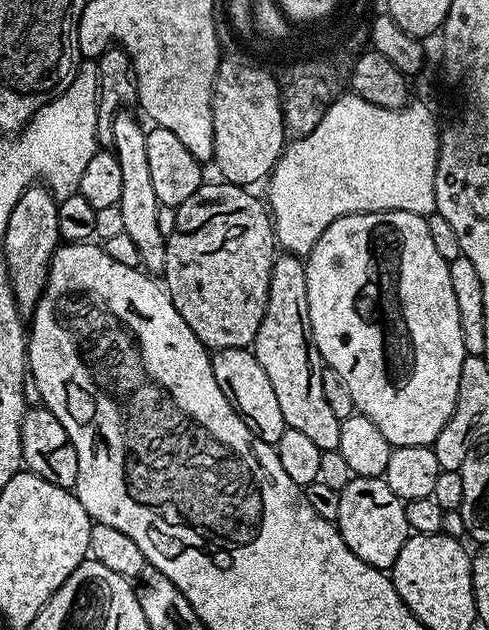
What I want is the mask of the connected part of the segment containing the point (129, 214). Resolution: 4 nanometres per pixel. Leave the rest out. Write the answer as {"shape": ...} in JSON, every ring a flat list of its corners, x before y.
{"shape":[[123,109,115,115,112,121,112,137,114,142,112,150,120,161,124,180,124,190,120,193,117,207,124,220,124,231,132,237,136,247,140,249,140,257,145,270,150,273,165,272,166,270,166,237,160,233,160,206,156,197,156,189,152,189,152,176,148,170,148,141,146,140,147,128,138,124,134,115,129,115,129,110]]}

